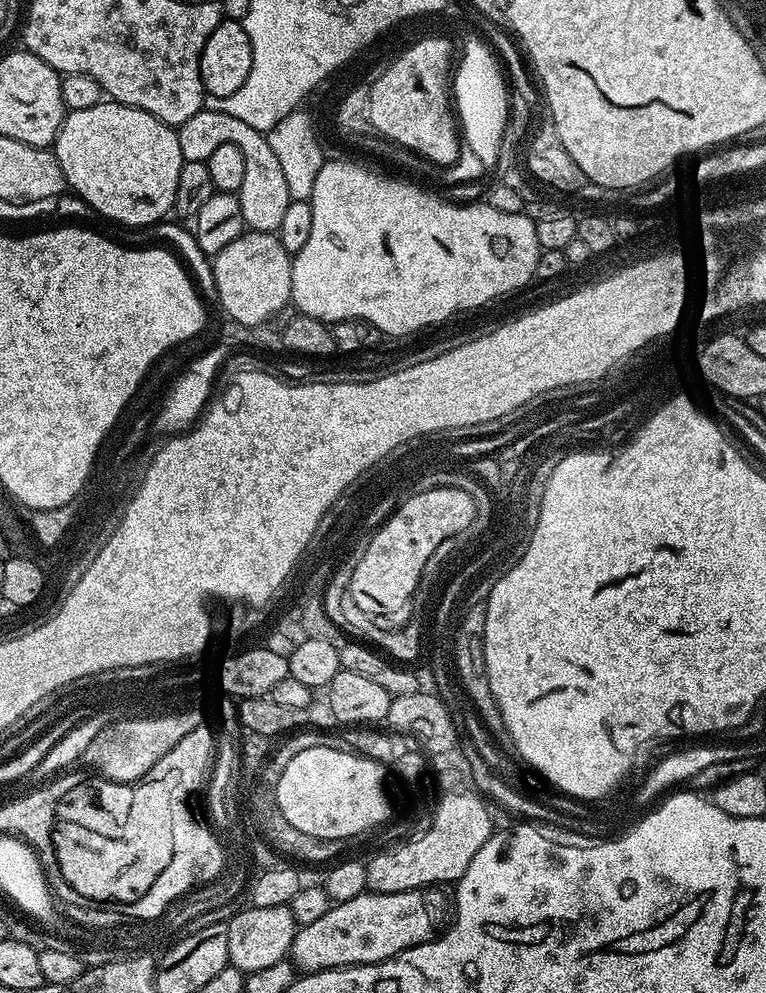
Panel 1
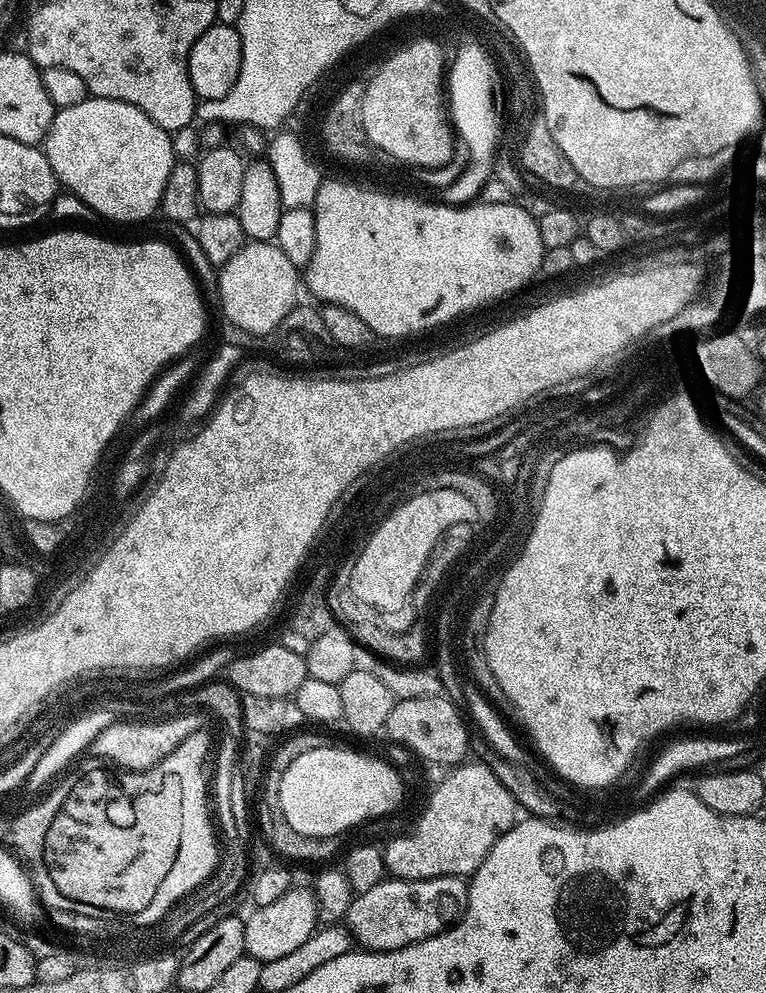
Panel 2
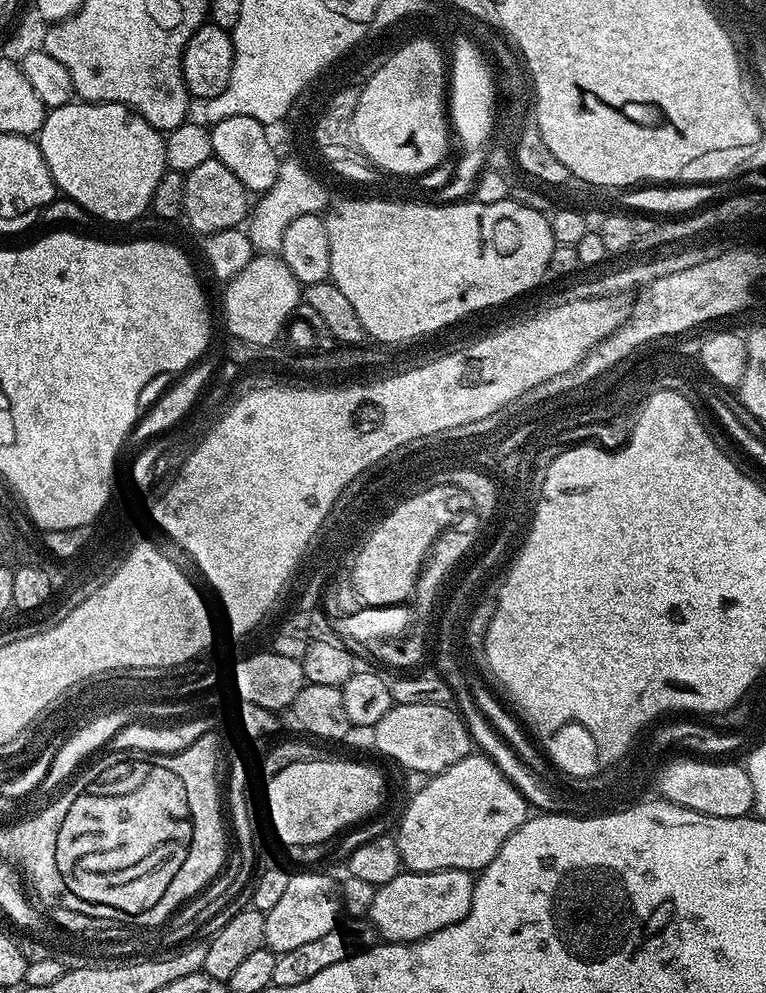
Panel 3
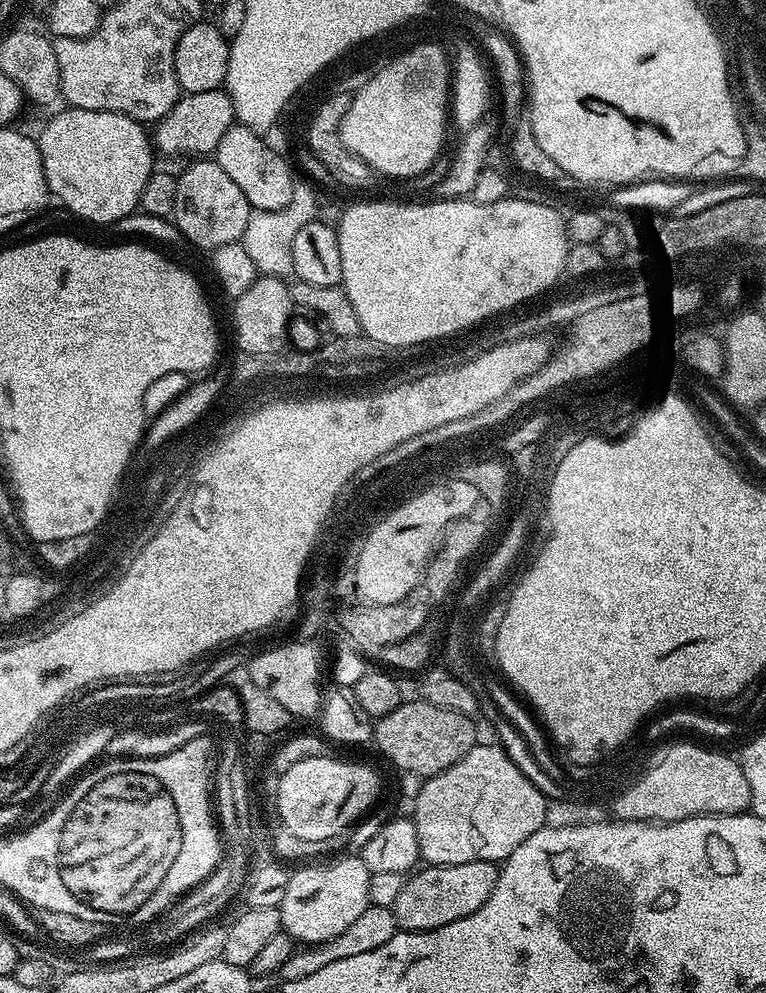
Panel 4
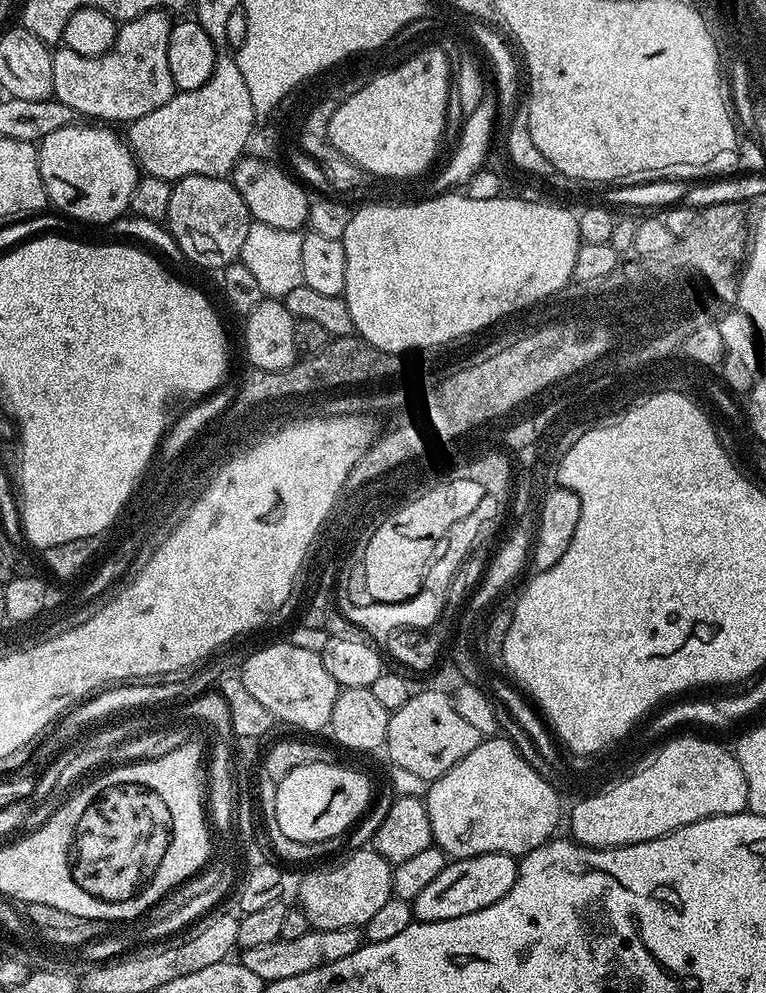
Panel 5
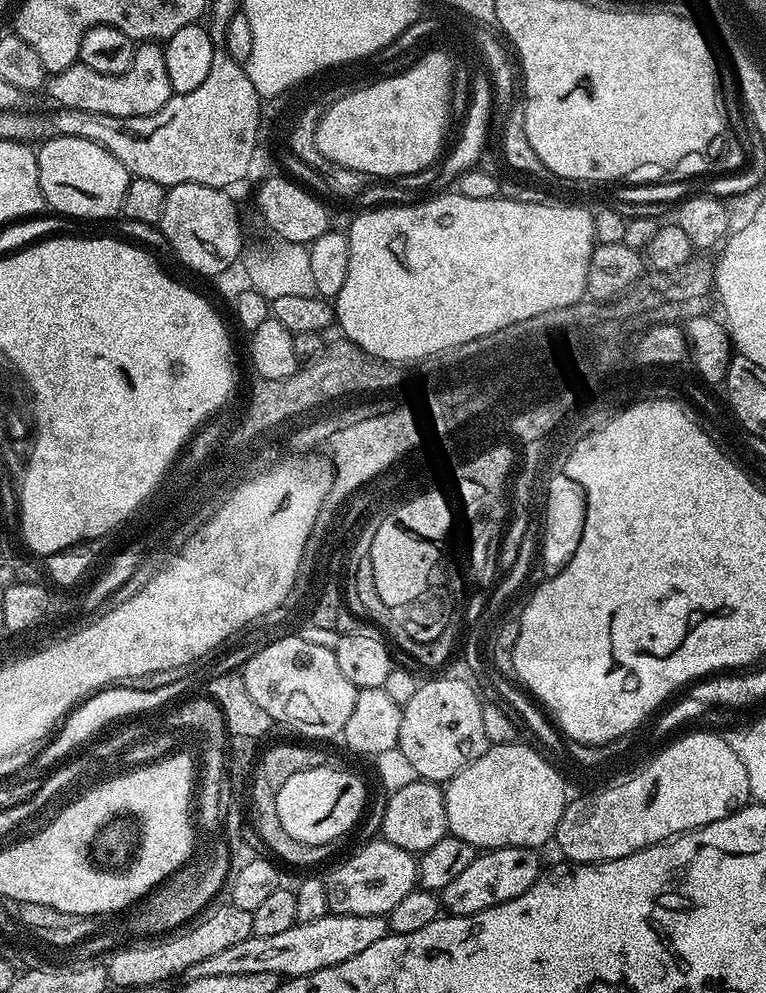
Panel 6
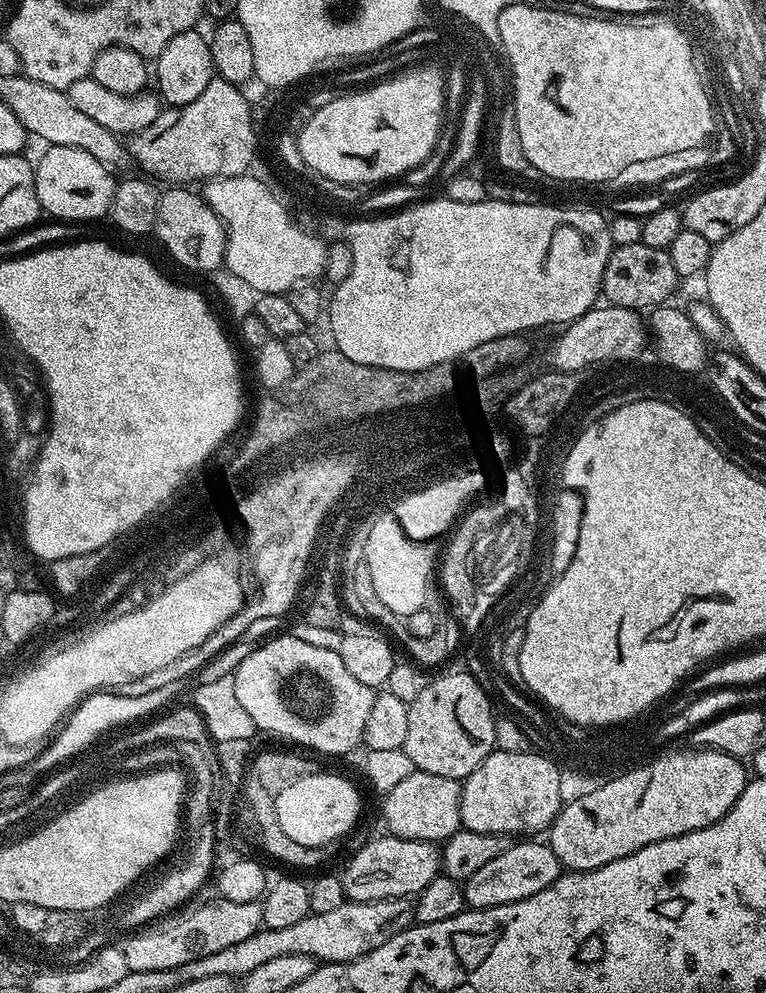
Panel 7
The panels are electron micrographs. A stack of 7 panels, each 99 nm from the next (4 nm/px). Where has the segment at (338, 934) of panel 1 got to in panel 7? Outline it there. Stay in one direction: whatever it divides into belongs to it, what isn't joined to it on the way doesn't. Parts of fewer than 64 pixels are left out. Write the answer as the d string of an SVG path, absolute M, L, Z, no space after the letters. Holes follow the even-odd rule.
M524 838L513 843L498 858L486 862L478 870L478 874L470 874L470 878L463 881L464 903L469 909L493 908L506 906L510 902L522 902L522 898L530 898L538 894L538 890L546 890L562 874L560 859L547 842L540 844L536 838Z

